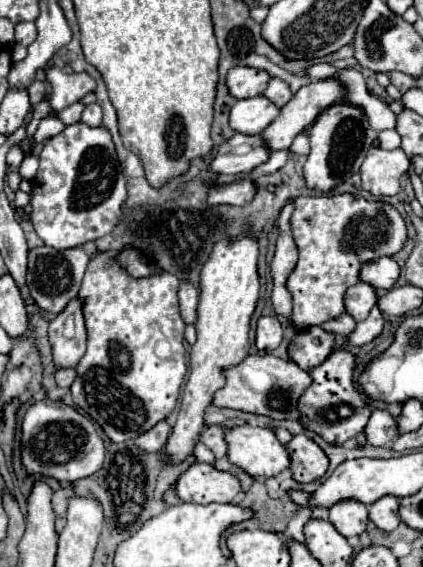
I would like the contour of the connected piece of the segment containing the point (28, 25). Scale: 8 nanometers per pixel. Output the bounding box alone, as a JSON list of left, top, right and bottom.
[16,22,36,46]

